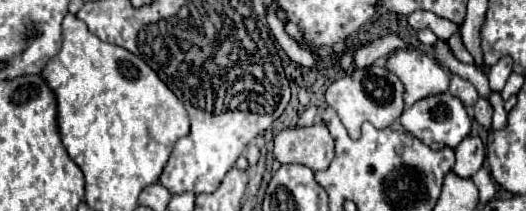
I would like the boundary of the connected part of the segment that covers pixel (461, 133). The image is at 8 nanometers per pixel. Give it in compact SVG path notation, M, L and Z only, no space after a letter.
M449 92L423 98L415 106L405 108L399 122L403 124L403 128L409 134L419 138L421 142L425 142L433 150L441 150L445 146L457 148L457 144L471 132L471 118L469 118L463 102L459 98L453 98Z

